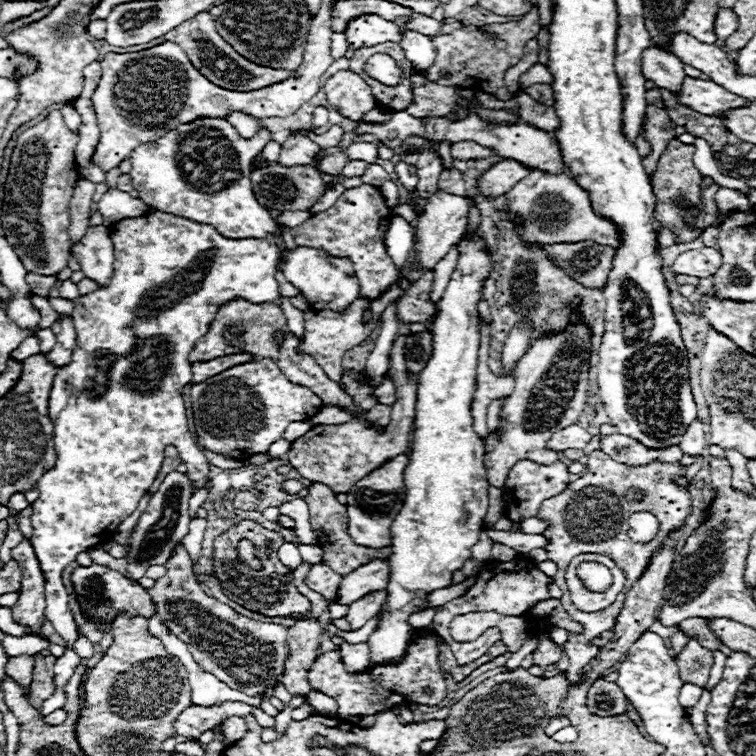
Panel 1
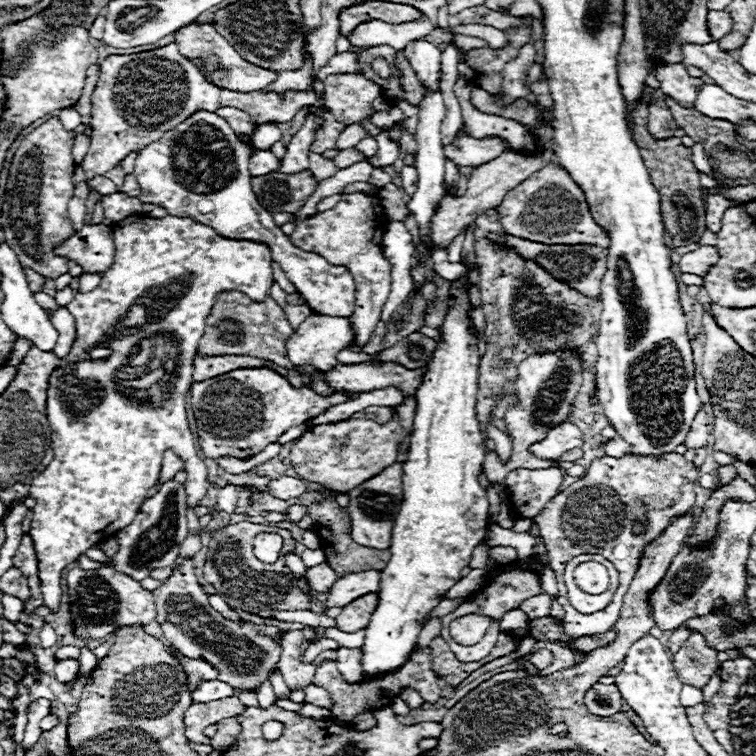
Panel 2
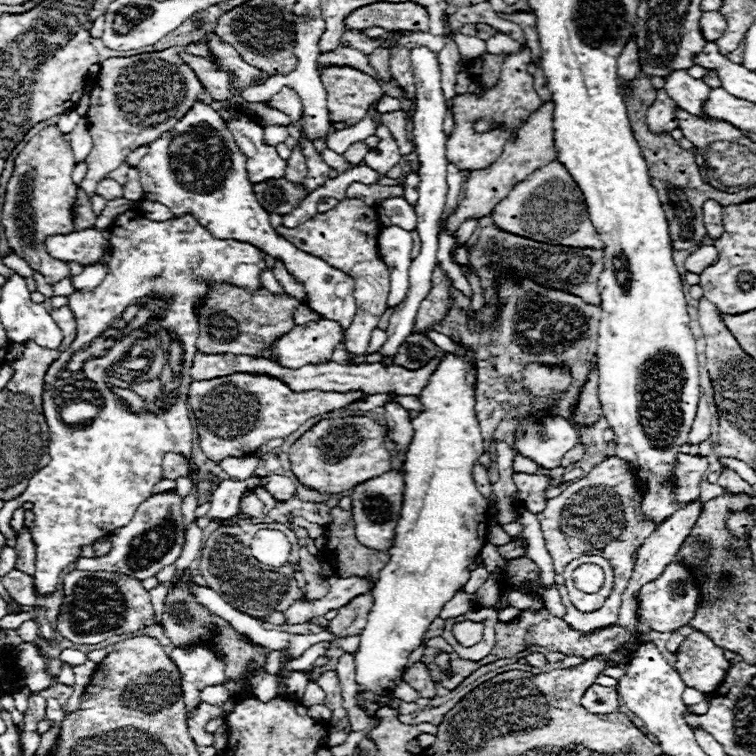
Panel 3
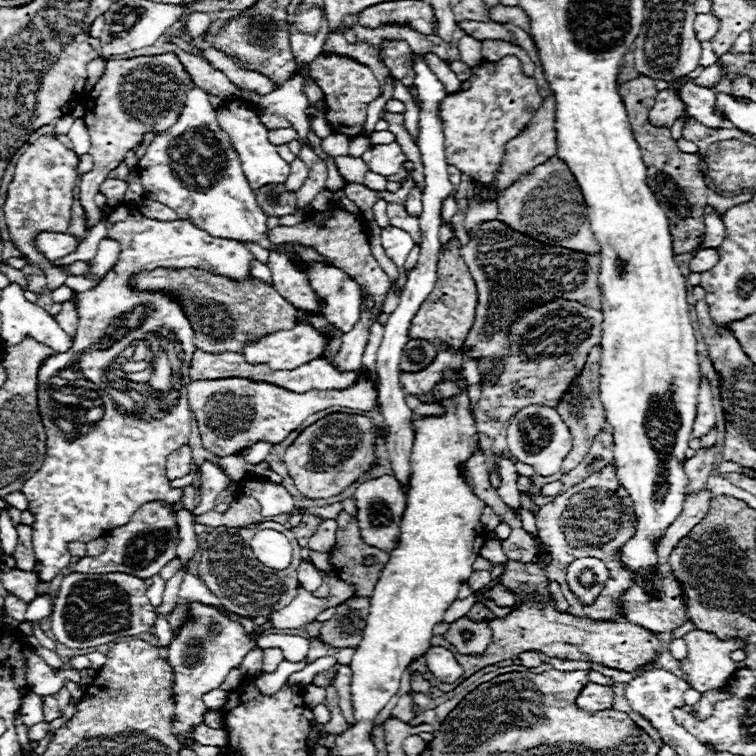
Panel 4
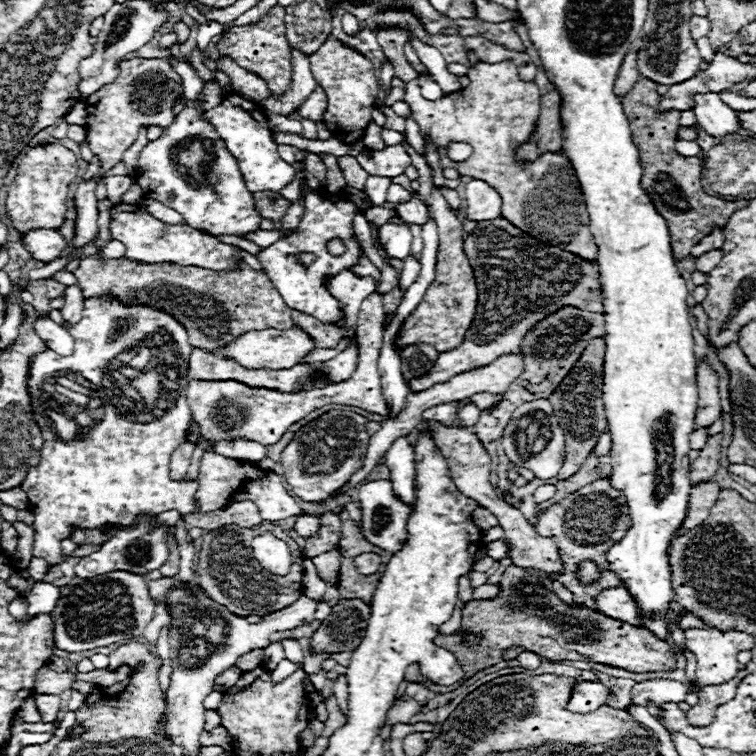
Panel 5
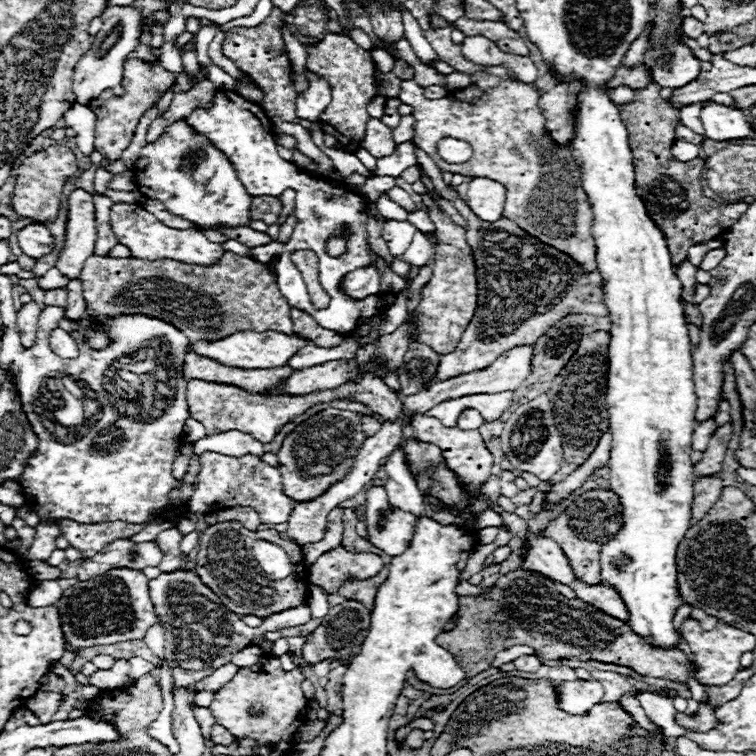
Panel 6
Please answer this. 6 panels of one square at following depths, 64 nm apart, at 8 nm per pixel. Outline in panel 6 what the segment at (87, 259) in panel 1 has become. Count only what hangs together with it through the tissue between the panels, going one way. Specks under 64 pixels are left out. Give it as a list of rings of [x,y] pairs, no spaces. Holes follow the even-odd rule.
[[[28,224],[26,228],[22,228],[18,232],[18,244],[24,250],[24,254],[28,254],[30,258],[38,260],[46,254],[52,252],[56,240],[50,234],[50,230],[46,226],[40,224]]]

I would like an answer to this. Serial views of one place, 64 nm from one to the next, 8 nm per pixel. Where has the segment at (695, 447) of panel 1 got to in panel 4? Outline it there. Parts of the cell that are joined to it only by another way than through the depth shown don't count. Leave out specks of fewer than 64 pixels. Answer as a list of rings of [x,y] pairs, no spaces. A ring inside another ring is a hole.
[[[702,378],[700,394],[698,394],[698,414],[692,428],[692,438],[702,438],[714,426],[716,426],[716,416],[714,416],[714,406],[712,406],[712,392],[710,392],[708,382]]]

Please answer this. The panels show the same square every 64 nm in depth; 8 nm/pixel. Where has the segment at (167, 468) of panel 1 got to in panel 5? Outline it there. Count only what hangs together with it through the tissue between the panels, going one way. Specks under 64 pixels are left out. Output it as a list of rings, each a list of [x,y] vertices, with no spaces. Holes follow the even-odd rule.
[[[186,442],[180,448],[174,450],[174,454],[170,456],[170,478],[172,480],[184,480],[186,472],[188,472],[188,464],[194,452],[194,444]]]

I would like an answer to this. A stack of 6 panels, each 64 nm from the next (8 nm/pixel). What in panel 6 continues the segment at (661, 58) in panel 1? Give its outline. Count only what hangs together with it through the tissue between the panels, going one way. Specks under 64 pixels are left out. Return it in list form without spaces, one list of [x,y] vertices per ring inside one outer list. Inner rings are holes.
[[[710,102],[700,112],[702,126],[706,130],[706,138],[710,140],[732,140],[732,138],[748,138],[752,128],[746,120],[746,114],[742,110],[736,110],[732,106],[722,106],[716,102]]]

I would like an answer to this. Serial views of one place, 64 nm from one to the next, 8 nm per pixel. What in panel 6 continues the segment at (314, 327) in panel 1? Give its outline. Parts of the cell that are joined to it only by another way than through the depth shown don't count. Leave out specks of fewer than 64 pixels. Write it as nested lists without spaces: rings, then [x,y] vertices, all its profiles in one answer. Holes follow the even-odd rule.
[[[266,330],[266,332],[236,332],[224,340],[218,342],[196,342],[190,344],[190,352],[198,352],[202,356],[210,356],[212,360],[218,360],[222,364],[230,364],[234,368],[280,368],[286,366],[288,360],[292,356],[296,356],[304,346],[308,344],[306,338],[300,338],[298,334],[282,334],[282,332],[274,332],[274,330]]]

